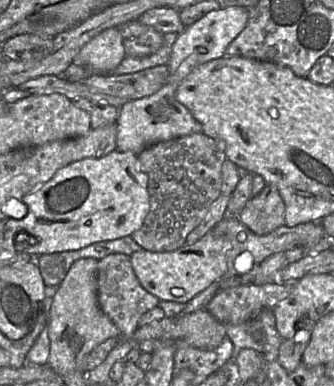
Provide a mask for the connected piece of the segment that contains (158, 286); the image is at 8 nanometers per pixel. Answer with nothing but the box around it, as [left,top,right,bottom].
[130,231,228,304]

